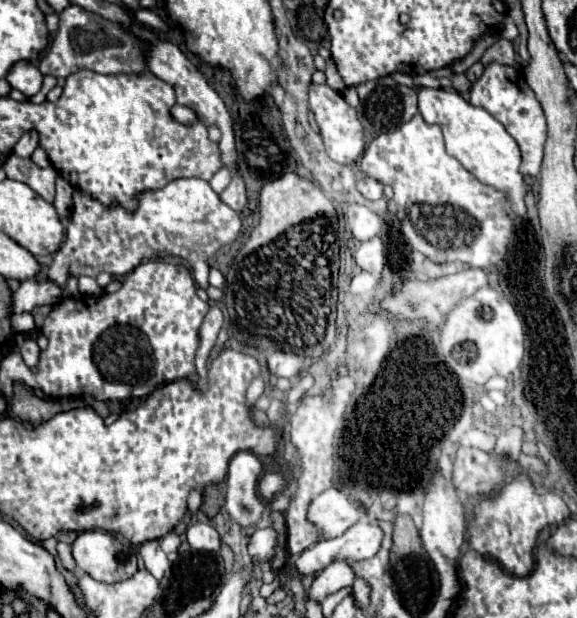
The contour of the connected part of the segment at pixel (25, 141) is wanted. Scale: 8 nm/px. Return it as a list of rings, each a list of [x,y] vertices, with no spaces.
[[[30,130],[30,132],[26,132],[26,134],[18,140],[18,144],[14,146],[14,154],[20,156],[20,158],[30,158],[32,152],[38,148],[38,142],[40,142],[38,132],[36,132],[36,130]]]

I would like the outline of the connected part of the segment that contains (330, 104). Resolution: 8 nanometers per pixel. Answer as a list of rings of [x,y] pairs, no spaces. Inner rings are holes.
[[[310,84],[310,110],[316,116],[320,136],[324,140],[326,152],[332,160],[336,160],[340,164],[352,164],[356,158],[362,156],[362,152],[364,152],[364,128],[356,118],[356,110],[350,108],[338,92],[328,88],[326,84],[322,84],[322,86]]]

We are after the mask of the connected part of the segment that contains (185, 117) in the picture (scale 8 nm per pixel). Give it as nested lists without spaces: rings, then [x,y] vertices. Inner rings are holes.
[[[174,104],[174,106],[170,108],[170,114],[172,114],[172,118],[174,118],[176,122],[180,122],[180,124],[186,124],[186,126],[196,124],[196,114],[194,114],[190,108],[184,108],[182,104]]]

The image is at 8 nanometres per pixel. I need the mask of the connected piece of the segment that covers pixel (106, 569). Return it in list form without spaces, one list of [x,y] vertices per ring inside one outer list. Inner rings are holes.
[[[100,530],[78,534],[72,544],[72,554],[80,570],[106,584],[126,580],[138,570],[136,548]]]

